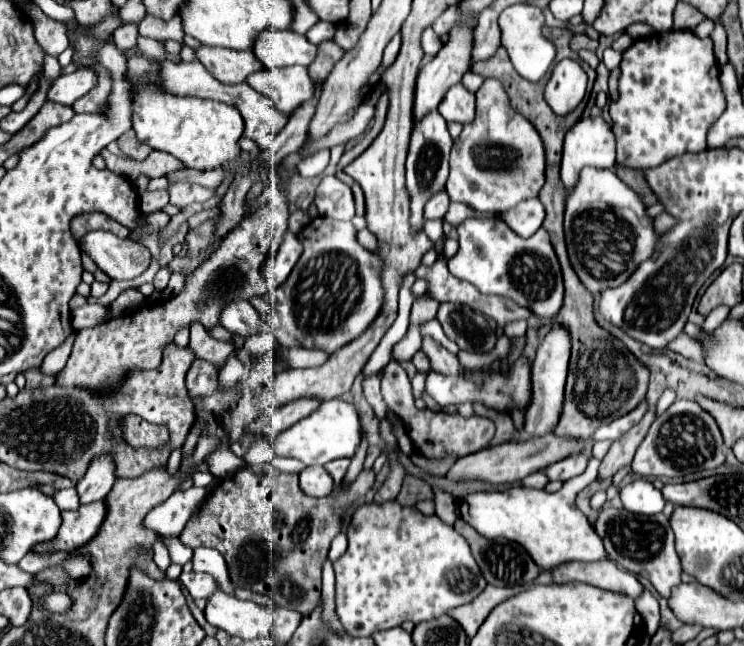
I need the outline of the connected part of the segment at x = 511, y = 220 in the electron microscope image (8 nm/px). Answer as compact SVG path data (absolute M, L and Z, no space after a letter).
M531 198L527 202L519 204L517 208L513 208L511 212L501 214L501 218L507 222L507 226L515 234L519 234L521 238L529 238L541 228L541 224L545 220L545 208L537 198Z

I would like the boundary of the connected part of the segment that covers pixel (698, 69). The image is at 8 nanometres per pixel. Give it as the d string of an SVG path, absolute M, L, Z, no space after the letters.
M671 30L635 40L621 60L619 100L609 106L613 134L617 142L617 162L629 168L655 168L673 156L707 150L705 136L709 126L725 110L725 98L719 86L719 66L713 54L711 38L699 38L693 32Z

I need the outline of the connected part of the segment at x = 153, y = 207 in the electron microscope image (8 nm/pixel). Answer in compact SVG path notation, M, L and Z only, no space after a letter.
M145 190L145 192L139 196L139 210L151 214L151 212L161 210L167 202L169 202L169 190L155 190L155 192Z

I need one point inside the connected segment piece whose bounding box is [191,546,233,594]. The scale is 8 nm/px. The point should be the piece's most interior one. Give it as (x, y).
(208, 560)

